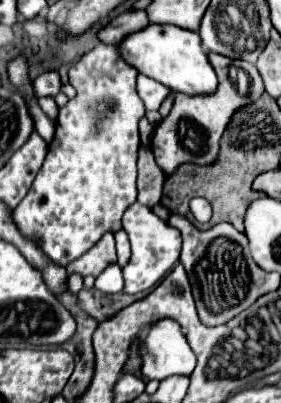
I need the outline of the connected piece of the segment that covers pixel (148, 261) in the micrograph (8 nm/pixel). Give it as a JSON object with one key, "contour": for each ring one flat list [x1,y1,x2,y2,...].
{"contour":[[139,202,131,204,125,210,123,228,131,240,131,258,123,266,123,278,125,278,123,290,127,294,135,294,135,292,155,286,177,264,179,254,181,254,181,234,177,232,177,228,161,220,149,206,143,206]]}

